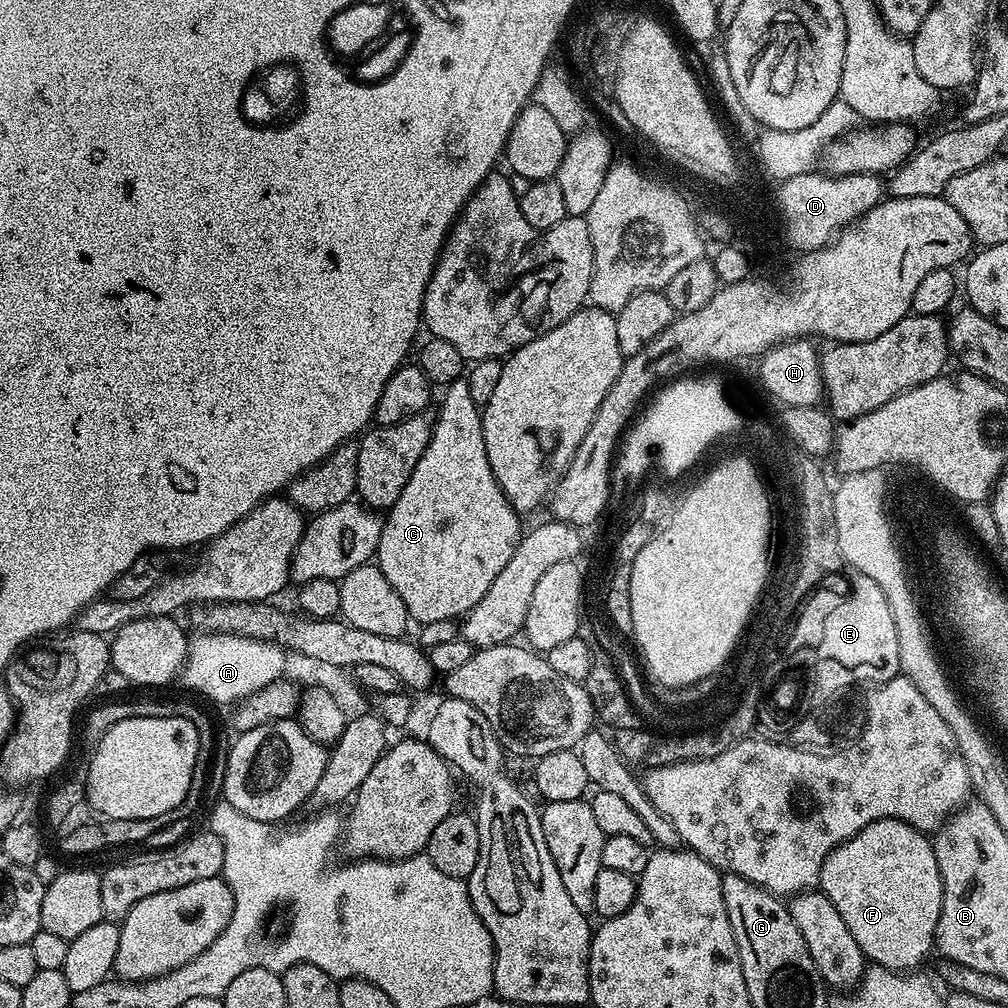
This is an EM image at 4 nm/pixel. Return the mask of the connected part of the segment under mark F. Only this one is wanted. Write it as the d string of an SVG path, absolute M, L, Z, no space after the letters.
M880 818L866 825L841 844L836 845L823 862L819 872L818 886L823 894L825 894L834 904L839 914L841 914L842 920L844 920L846 926L848 926L848 930L852 932L854 943L859 942L859 940L866 942L866 949L863 951L864 954L868 950L924 950L928 954L933 951L935 945L934 932L937 928L943 902L942 880L936 862L934 845L931 842L931 839L925 833L920 832L908 823L904 823L900 819Z

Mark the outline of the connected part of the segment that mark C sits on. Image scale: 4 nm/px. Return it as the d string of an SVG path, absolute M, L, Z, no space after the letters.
M461 378L448 385L443 391L444 398L438 412L438 420L435 419L432 429L432 438L424 450L418 464L416 464L407 484L404 486L398 500L389 508L385 515L381 530L381 538L377 544L374 560L381 572L386 576L386 580L392 584L396 592L398 592L402 602L404 602L409 617L416 623L434 624L444 620L450 620L457 616L465 615L472 609L488 592L492 582L496 576L502 572L504 566L511 560L522 537L522 529L520 530L520 522L518 520L519 513L505 496L501 490L500 484L494 478L493 470L490 468L488 456L486 456L485 439L482 437L481 409L474 402L474 398L470 397L470 386L467 379Z

